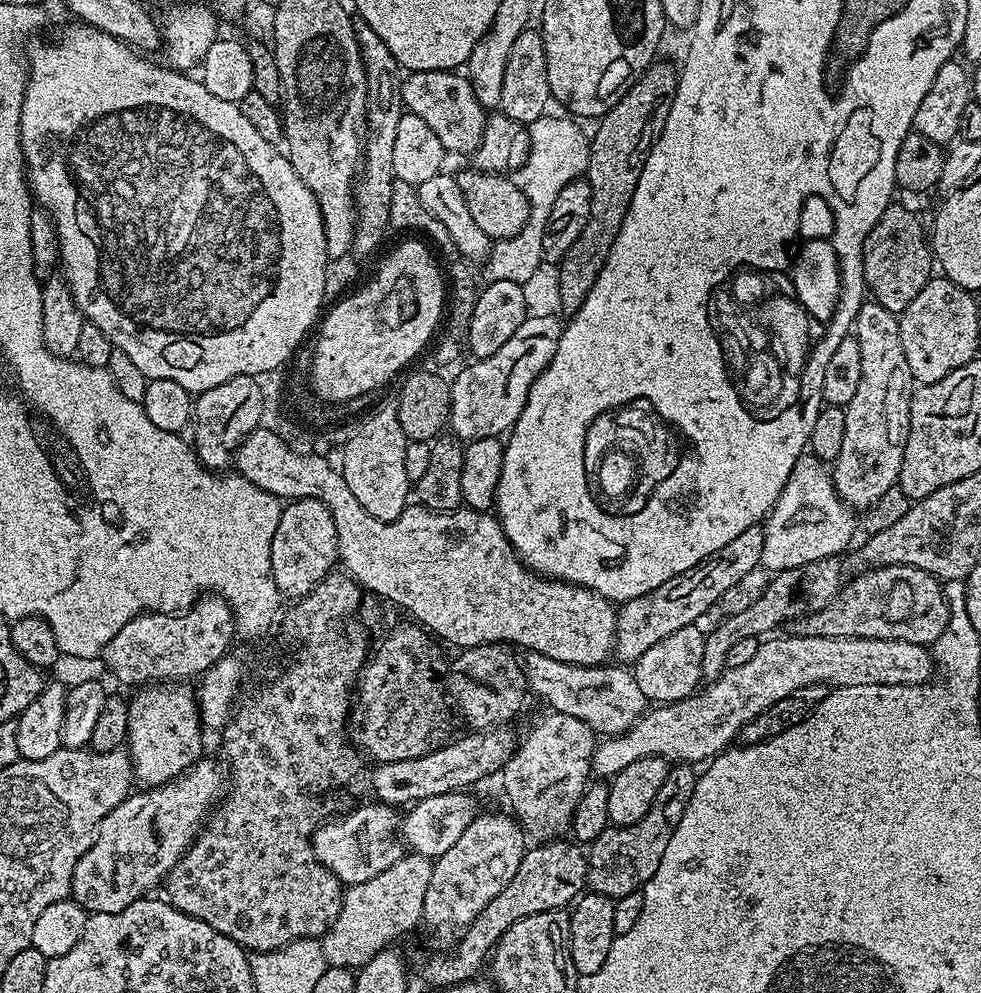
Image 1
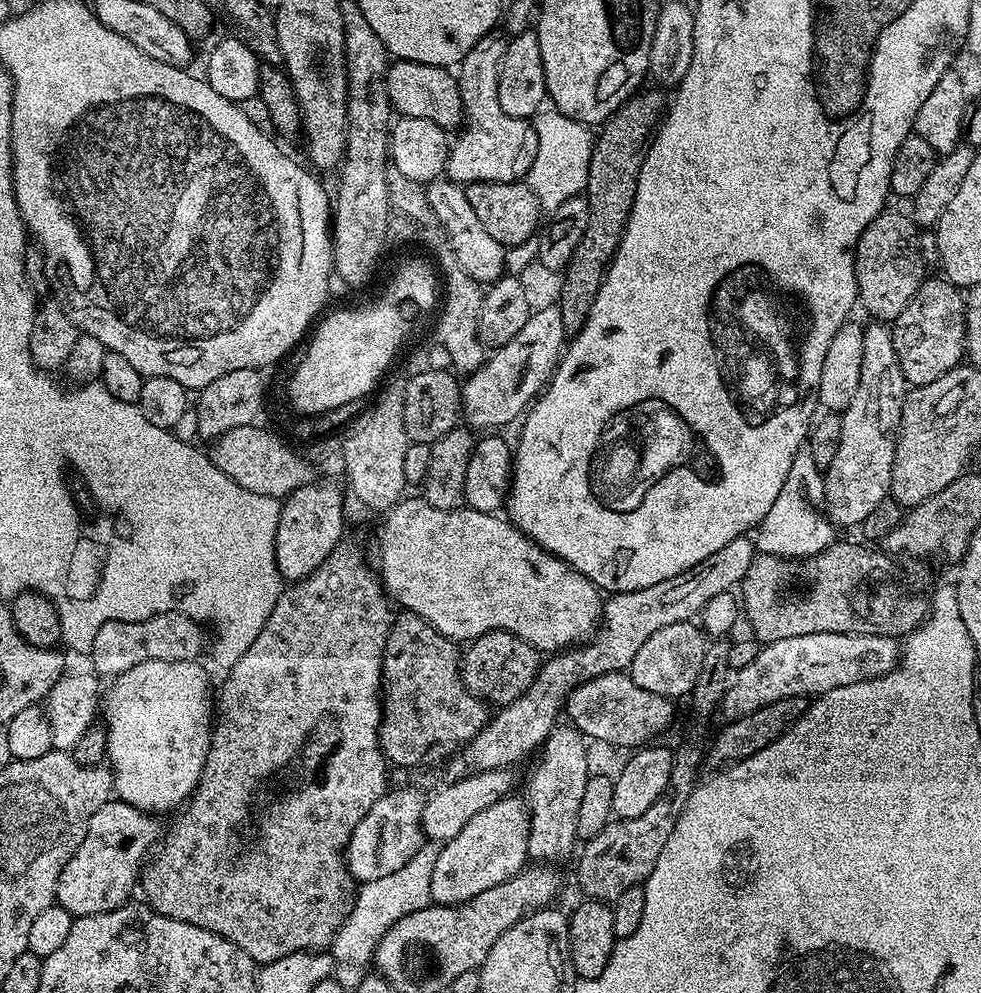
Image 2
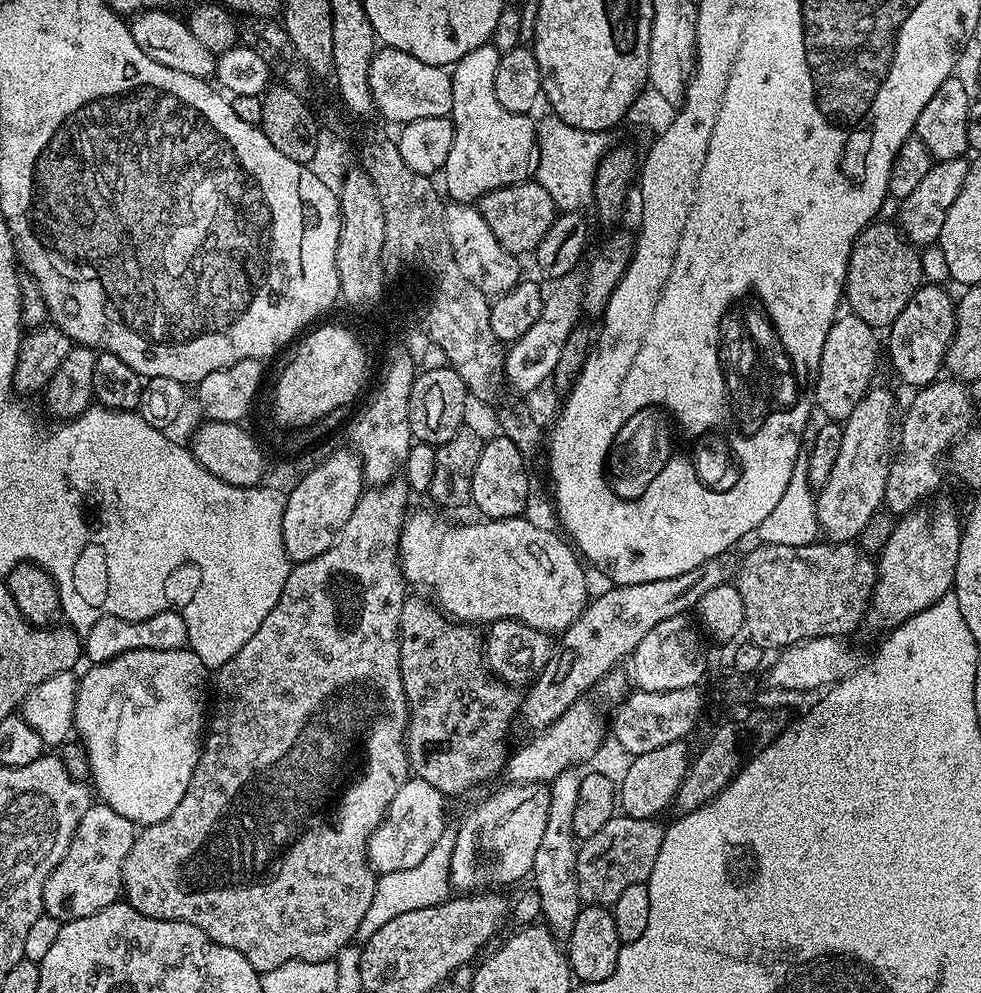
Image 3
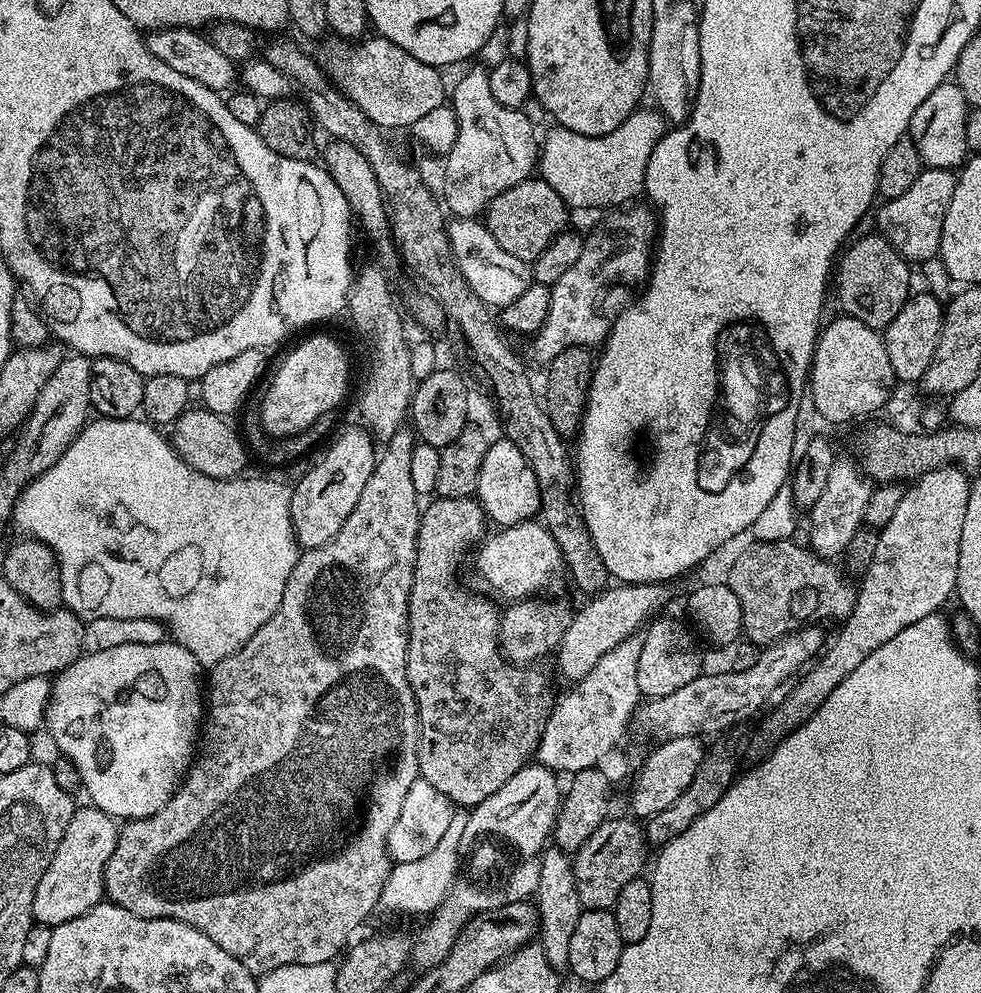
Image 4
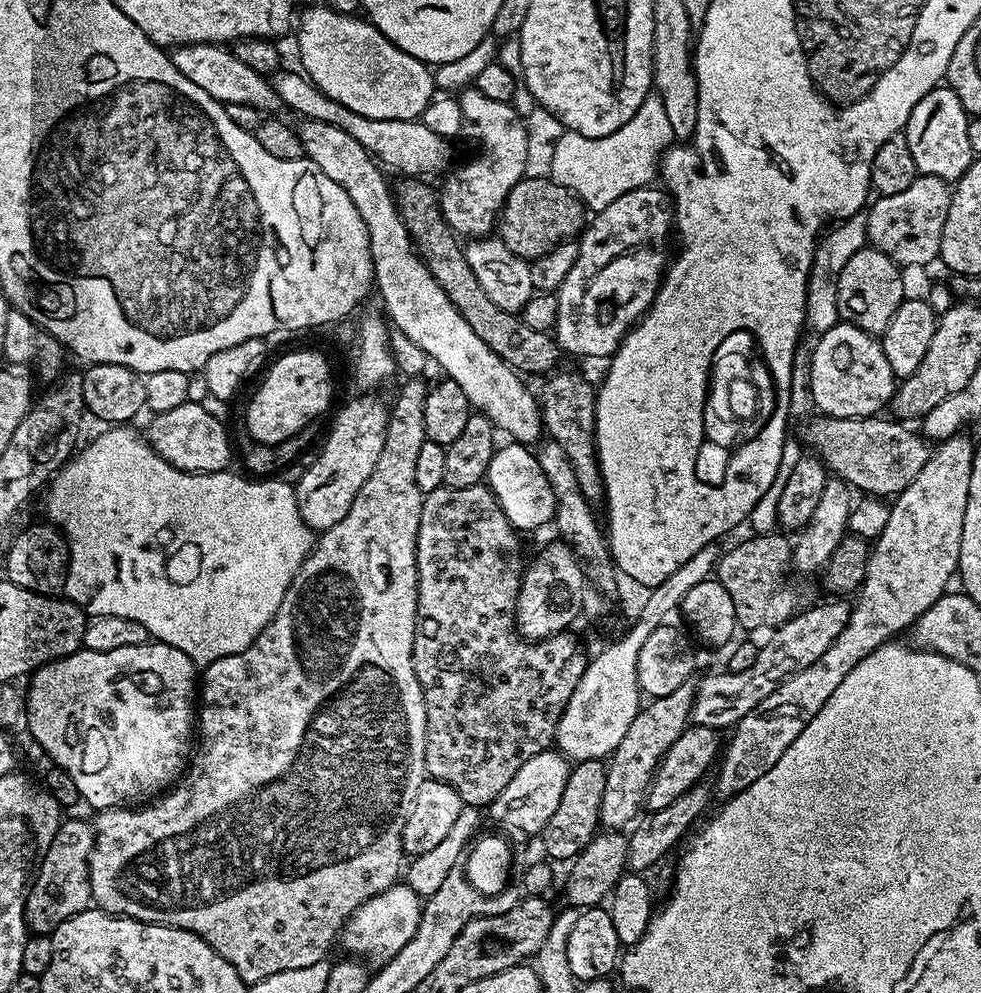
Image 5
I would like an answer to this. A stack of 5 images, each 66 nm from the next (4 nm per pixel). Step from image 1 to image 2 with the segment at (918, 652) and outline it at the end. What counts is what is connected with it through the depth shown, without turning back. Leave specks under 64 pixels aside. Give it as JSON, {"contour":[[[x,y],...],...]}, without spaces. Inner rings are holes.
{"contour":[[[801,634],[799,638],[782,638],[773,644],[765,644],[754,662],[737,671],[736,688],[729,691],[726,700],[730,705],[736,704],[736,712],[741,716],[750,714],[759,708],[778,702],[778,698],[807,696],[815,698],[838,686],[854,686],[854,682],[866,682],[886,675],[900,661],[901,645],[895,636],[875,636],[874,634]]]}

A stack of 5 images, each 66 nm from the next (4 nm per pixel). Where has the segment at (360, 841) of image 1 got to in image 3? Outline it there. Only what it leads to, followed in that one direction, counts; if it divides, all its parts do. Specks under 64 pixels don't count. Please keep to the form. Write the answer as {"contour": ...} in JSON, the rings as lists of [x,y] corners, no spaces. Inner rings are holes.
{"contour":[[[413,775],[402,786],[398,786],[398,794],[394,794],[394,802],[386,810],[384,820],[376,828],[376,833],[368,839],[368,862],[377,873],[394,870],[410,870],[410,866],[418,866],[430,850],[442,838],[446,821],[444,821],[444,804],[446,798],[430,782]]]}

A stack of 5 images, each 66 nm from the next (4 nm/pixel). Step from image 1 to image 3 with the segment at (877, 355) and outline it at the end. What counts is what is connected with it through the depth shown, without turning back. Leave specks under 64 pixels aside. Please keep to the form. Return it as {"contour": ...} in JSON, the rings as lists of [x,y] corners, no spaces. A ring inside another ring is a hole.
{"contour":[[[879,386],[869,388],[862,402],[858,402],[847,420],[843,421],[842,427],[844,433],[838,459],[830,469],[826,486],[822,486],[815,497],[816,521],[820,523],[820,532],[837,544],[846,544],[860,537],[870,518],[881,511],[884,503],[890,464],[888,447],[894,444],[891,394]]]}

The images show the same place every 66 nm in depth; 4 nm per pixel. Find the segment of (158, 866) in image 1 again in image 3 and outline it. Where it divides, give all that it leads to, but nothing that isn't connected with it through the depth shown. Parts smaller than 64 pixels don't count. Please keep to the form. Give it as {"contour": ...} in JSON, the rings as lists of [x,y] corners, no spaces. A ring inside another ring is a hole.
{"contour":[[[102,802],[93,803],[82,814],[78,830],[58,866],[46,878],[44,887],[44,915],[59,920],[77,920],[90,918],[98,910],[117,903],[122,896],[122,866],[130,846],[136,841],[137,825],[132,824],[118,810],[110,810]]]}

